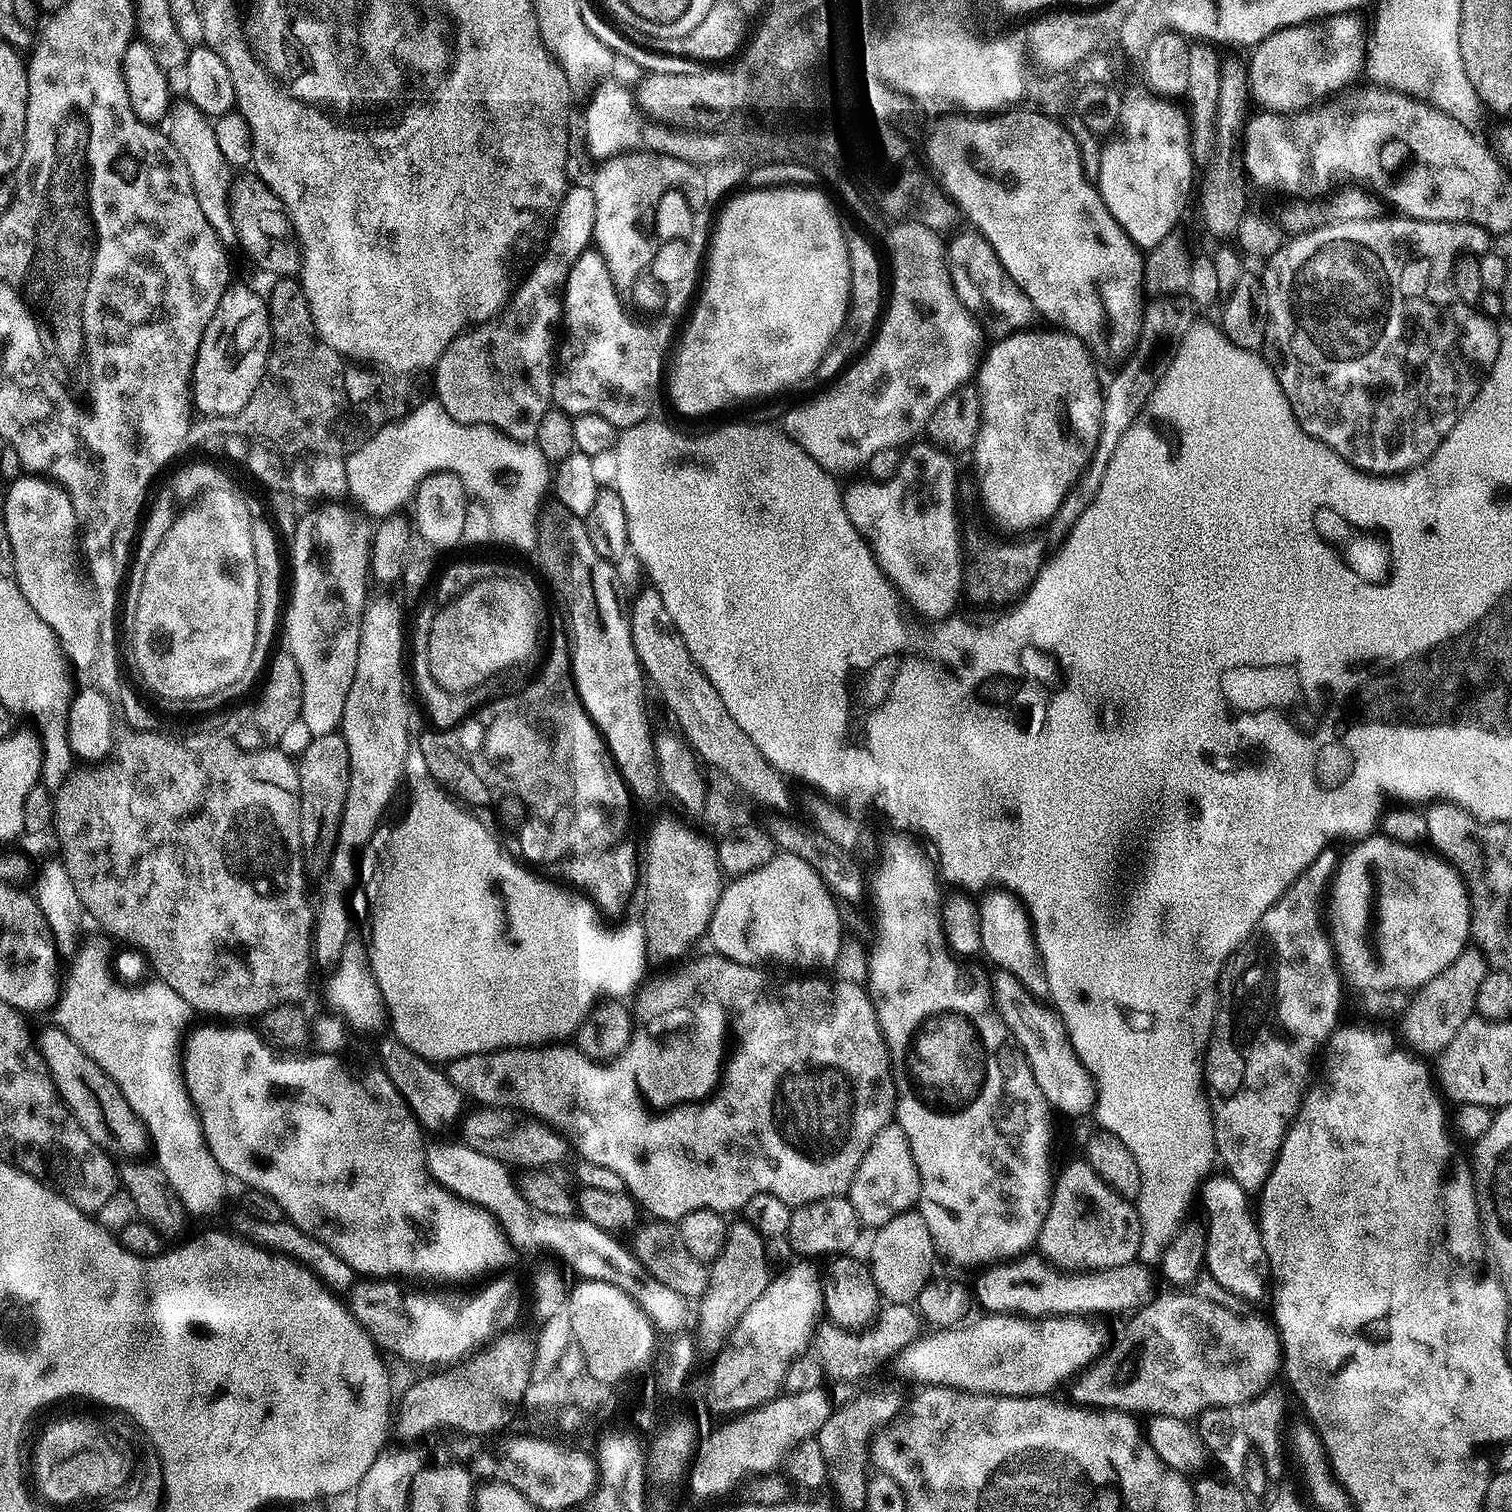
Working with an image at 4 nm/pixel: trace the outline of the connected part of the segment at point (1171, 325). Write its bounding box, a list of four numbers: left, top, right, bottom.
[1044,298,1194,550]

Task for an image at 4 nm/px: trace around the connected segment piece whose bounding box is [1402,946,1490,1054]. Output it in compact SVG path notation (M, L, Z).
M1466 946L1430 982L1426 982L1412 999L1412 1005L1409 1012L1402 1017L1404 1023L1404 1034L1408 1038L1413 1049L1417 1053L1432 1052L1438 1054L1458 1034L1462 1027L1462 1022L1466 1022L1476 1011L1476 999L1478 998L1478 989L1482 987L1482 978L1490 971L1490 965L1483 952L1475 946Z

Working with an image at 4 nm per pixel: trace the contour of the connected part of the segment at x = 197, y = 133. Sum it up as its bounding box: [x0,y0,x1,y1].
[166,102,237,246]

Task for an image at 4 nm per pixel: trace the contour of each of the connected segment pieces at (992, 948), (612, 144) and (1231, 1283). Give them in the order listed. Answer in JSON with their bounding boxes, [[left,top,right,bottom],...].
[[978,896,1048,998],[584,84,672,162],[1202,1174,1270,1300]]

